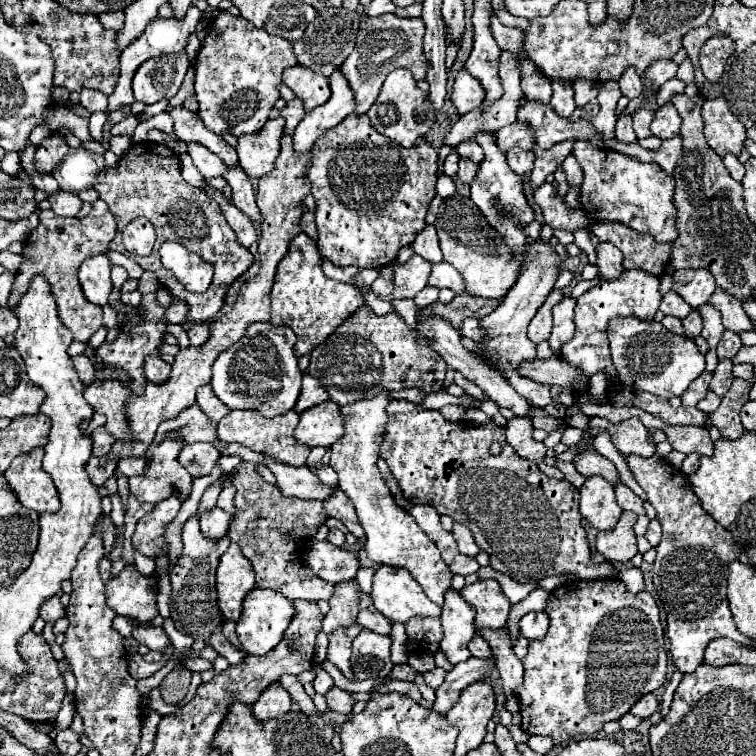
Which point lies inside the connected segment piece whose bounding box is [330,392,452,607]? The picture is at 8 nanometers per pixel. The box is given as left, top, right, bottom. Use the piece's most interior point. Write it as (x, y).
(392, 537)

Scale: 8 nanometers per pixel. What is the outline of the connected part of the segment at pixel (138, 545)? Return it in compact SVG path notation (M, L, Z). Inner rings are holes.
M168 498L154 506L144 518L138 520L136 532L132 534L134 550L142 552L144 556L156 560L160 554L168 554L168 542L164 538L164 528L170 524L180 510L180 502L176 498Z

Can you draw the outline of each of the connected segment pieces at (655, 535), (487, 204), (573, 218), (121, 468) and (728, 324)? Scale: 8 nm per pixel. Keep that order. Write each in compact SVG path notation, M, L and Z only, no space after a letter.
M652 520L650 526L648 526L648 532L646 532L646 540L650 542L652 548L656 548L660 544L660 536L662 536L662 528L660 528L660 522L658 520Z
M480 136L480 140L476 142L484 148L486 158L480 164L480 170L474 182L470 184L472 186L470 198L480 208L480 212L486 216L486 220L492 224L492 228L496 228L496 232L500 232L500 236L508 240L508 246L520 248L528 242L524 236L524 226L534 220L534 210L528 206L524 192L522 192L522 176L518 176L516 172L508 168L506 154L500 152L500 148L496 148L496 142L492 140L492 136Z
M544 182L534 192L534 200L536 200L538 208L542 210L544 224L548 224L552 230L562 228L562 230L574 232L574 230L588 226L588 216L586 214L574 214L572 210L568 210L564 200L558 196L556 188L548 182Z
M126 456L120 460L116 472L124 474L124 476L138 476L144 472L144 466L146 466L146 456Z
M716 288L712 298L710 298L710 304L722 314L722 324L724 328L732 330L732 332L742 332L742 330L752 330L752 320L748 318L748 314L744 312L740 300L736 300L734 296L726 294L722 288Z

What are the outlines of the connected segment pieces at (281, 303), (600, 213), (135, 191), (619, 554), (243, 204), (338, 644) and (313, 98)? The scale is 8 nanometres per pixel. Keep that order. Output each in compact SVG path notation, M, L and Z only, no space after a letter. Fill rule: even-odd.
M304 232L298 234L292 244L290 252L282 258L276 270L274 286L272 286L272 324L286 324L294 330L298 342L294 346L296 356L308 354L312 348L322 344L346 318L350 318L364 302L360 290L352 284L340 284L330 280L320 272L320 252L312 238Z
M586 140L574 144L574 154L584 170L580 202L590 220L618 220L638 232L648 232L656 242L672 244L678 238L672 176L656 164L644 164L614 150L598 150Z
M142 142L142 144L134 144L118 162L118 166L114 168L106 168L96 182L96 192L98 196L108 204L110 212L114 214L116 222L118 222L118 234L116 238L110 242L108 250L120 252L124 256L130 256L134 262L138 262L144 270L154 272L156 276L164 276L164 266L160 262L158 256L158 248L162 242L172 240L182 244L184 248L188 248L190 252L196 252L198 256L202 256L204 260L208 260L214 266L214 280L208 288L206 294L192 294L184 288L170 286L170 292L180 296L182 300L186 300L190 312L192 312L192 320L194 322L212 322L216 318L216 314L220 312L220 308L224 306L224 298L228 292L228 286L238 280L252 264L254 264L254 256L248 248L244 248L234 230L230 228L230 224L226 222L220 206L202 190L192 188L188 182L184 182L182 174L180 174L180 158L174 150L160 146L160 144L152 144L152 142ZM144 216L154 224L156 230L156 246L154 252L146 258L128 254L124 244L122 244L122 228L130 222L130 218L138 218Z
M622 512L618 526L610 532L598 532L596 538L596 550L608 560L608 562L628 562L638 554L636 548L636 534L634 524L638 516L634 512Z
M228 168L228 176L224 176L224 178L232 186L232 204L240 212L244 212L256 226L260 226L264 218L256 206L252 182L248 180L248 176L244 176L244 170L242 168Z
M354 622L354 624L348 624L348 626L340 626L340 628L336 628L334 632L328 634L328 638L330 638L328 660L332 664L336 664L348 680L354 680L352 670L350 670L350 644L360 630L362 630L362 626L358 622Z
M300 64L286 68L282 82L304 102L306 110L314 110L316 106L324 104L330 96L328 80L324 76L314 74L312 70L300 66Z

